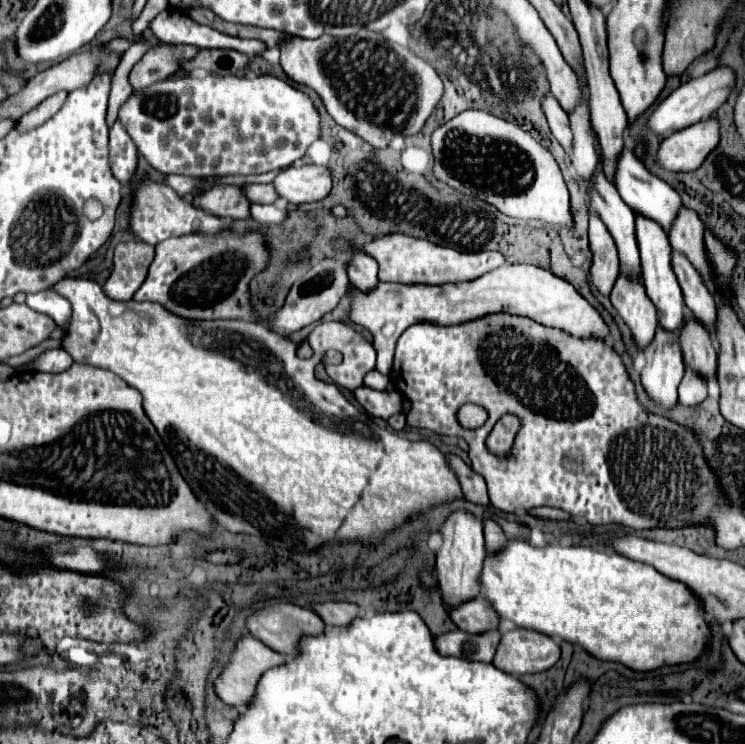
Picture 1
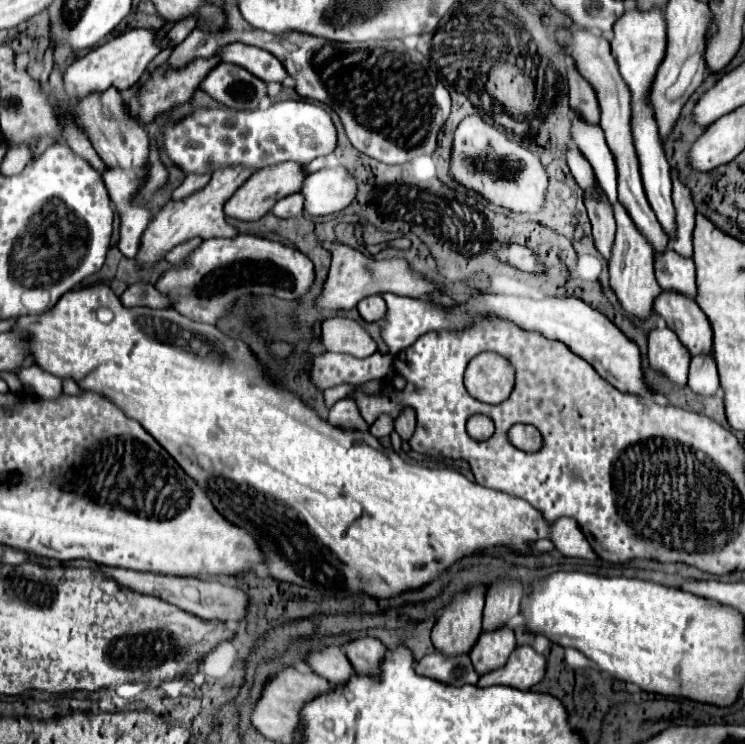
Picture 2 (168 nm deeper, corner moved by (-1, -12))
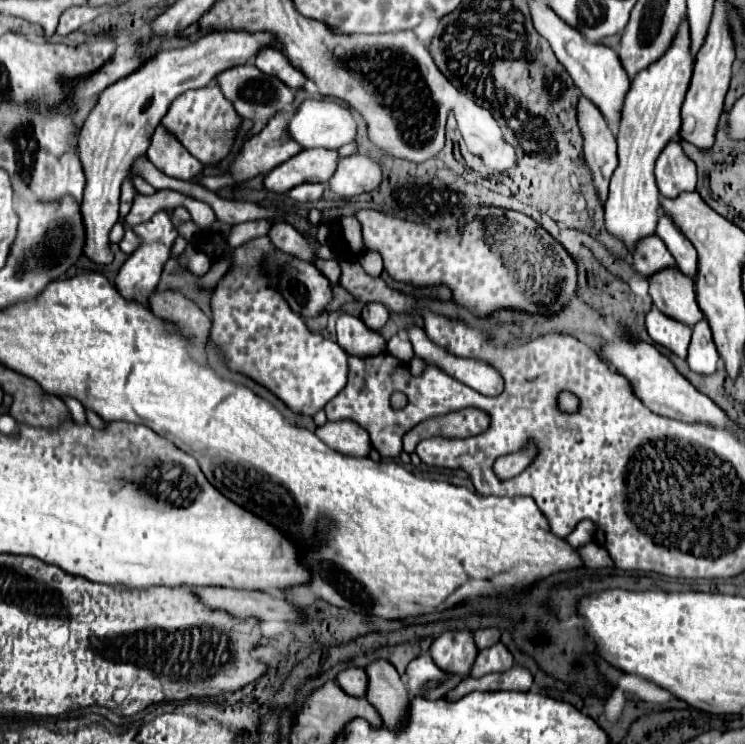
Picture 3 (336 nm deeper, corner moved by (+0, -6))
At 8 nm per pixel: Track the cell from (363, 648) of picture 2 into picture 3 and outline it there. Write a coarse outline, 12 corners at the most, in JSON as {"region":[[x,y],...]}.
{"region":[[389,660],[365,668],[367,700],[383,722],[399,722],[409,692]]}

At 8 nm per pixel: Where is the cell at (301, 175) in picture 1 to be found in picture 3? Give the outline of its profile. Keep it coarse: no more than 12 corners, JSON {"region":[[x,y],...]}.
{"region":[[361,154],[341,158],[325,184],[341,198],[375,190],[377,162]]}

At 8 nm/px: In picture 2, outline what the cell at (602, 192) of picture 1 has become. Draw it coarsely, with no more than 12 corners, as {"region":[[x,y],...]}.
{"region":[[578,148],[568,150],[568,166],[582,190],[592,190],[592,166]]}

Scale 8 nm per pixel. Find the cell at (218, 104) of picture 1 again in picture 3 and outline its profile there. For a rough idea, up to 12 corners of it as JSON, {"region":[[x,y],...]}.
{"region":[[305,100],[287,130],[303,148],[355,140],[351,110]]}

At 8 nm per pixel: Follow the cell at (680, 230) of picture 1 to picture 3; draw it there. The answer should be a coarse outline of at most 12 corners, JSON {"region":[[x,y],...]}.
{"region":[[671,140],[655,178],[665,198],[693,192],[695,164]]}

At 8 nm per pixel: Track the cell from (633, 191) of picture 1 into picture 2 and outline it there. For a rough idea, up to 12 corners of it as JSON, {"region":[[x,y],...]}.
{"region":[[570,116],[574,144],[614,204],[614,156],[602,128]]}

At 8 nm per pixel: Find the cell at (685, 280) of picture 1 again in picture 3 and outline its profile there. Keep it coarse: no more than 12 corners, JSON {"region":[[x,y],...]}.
{"region":[[659,236],[635,246],[633,266],[643,276],[677,268]]}

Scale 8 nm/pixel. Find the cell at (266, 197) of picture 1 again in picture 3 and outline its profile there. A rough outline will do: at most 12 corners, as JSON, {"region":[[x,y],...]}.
{"region":[[299,184],[285,196],[293,202],[317,202],[323,184]]}

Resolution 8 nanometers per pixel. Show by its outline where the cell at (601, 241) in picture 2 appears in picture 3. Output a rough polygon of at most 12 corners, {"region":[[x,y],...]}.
{"region":[[579,96],[583,160],[601,204],[615,172],[617,142],[599,108]]}

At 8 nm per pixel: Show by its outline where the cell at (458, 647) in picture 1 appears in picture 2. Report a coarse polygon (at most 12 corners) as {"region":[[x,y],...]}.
{"region":[[424,656],[416,672],[452,686],[476,684],[468,656]]}

